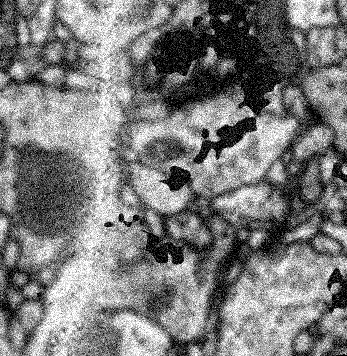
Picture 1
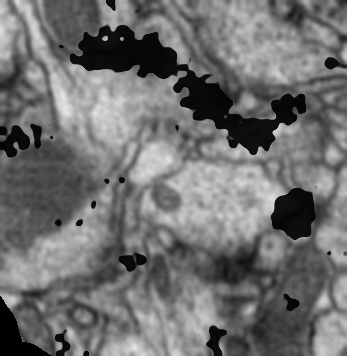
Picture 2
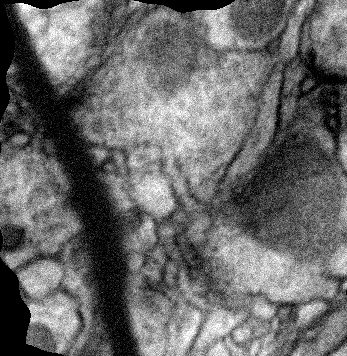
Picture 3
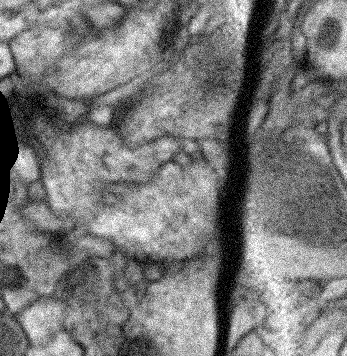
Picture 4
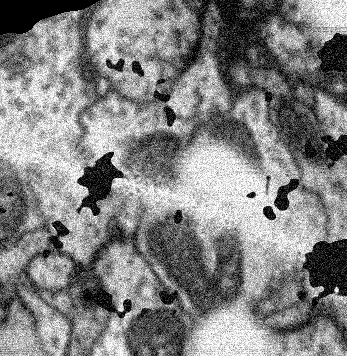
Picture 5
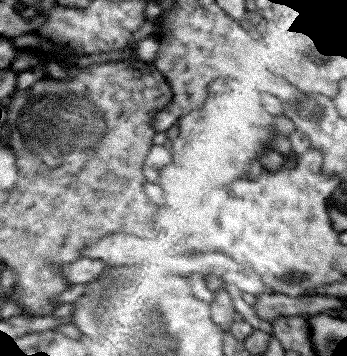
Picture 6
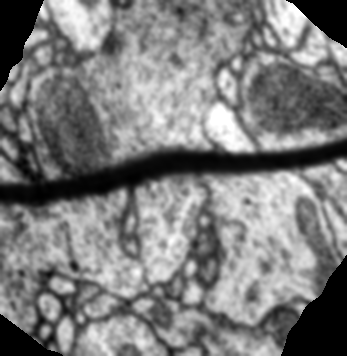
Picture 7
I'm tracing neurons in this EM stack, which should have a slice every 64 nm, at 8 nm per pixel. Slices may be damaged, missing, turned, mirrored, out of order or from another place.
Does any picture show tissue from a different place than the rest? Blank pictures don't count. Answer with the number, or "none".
5

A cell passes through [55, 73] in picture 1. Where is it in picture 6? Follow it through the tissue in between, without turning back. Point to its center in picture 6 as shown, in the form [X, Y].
[264, 308]

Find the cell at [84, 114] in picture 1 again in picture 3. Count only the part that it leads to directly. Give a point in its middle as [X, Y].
[290, 214]

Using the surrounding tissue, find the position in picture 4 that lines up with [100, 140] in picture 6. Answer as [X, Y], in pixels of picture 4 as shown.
[216, 98]

